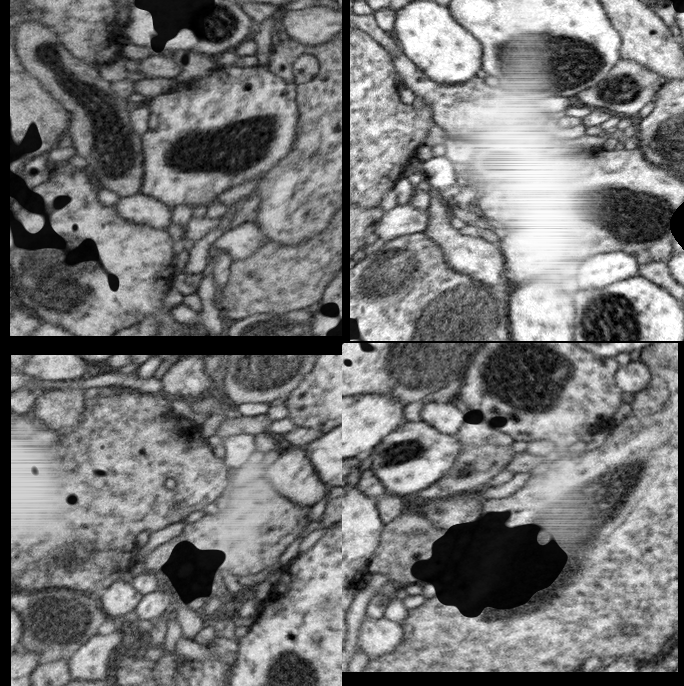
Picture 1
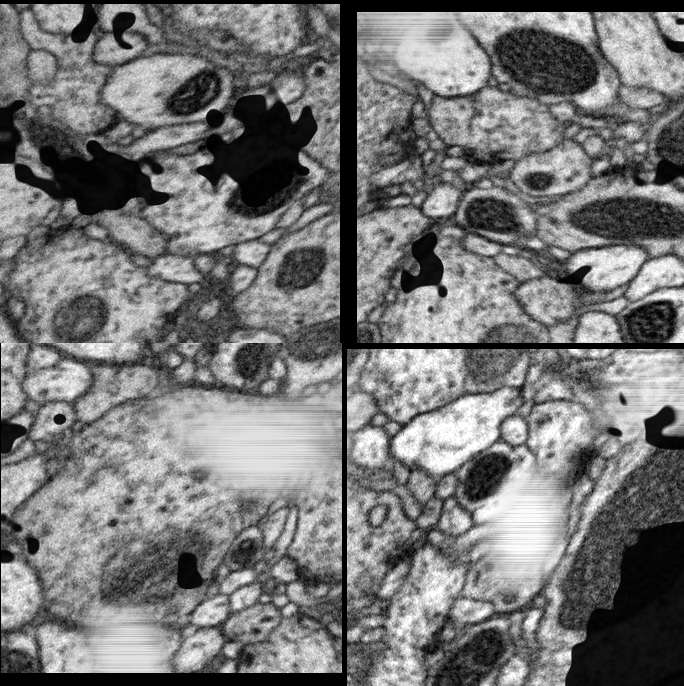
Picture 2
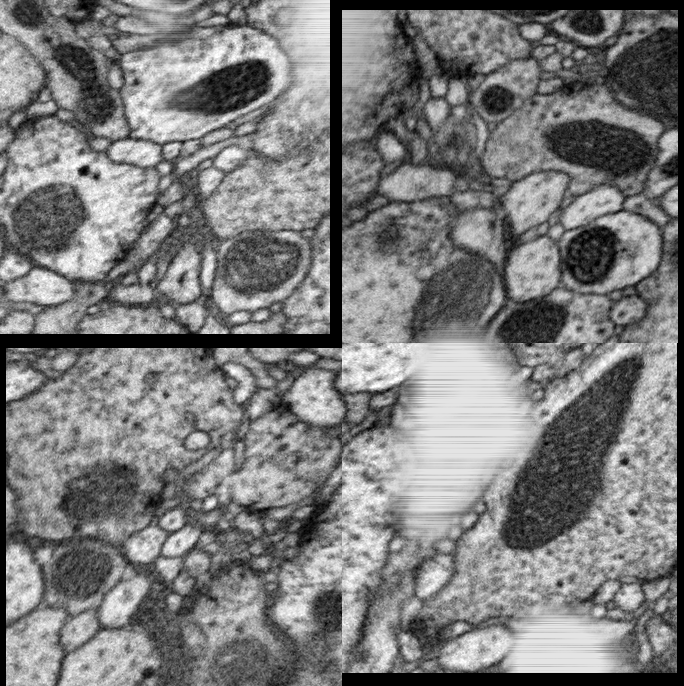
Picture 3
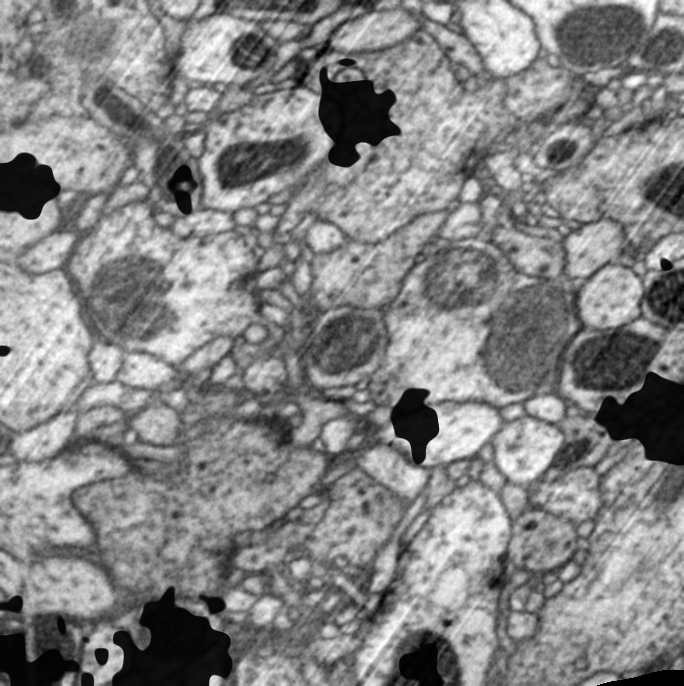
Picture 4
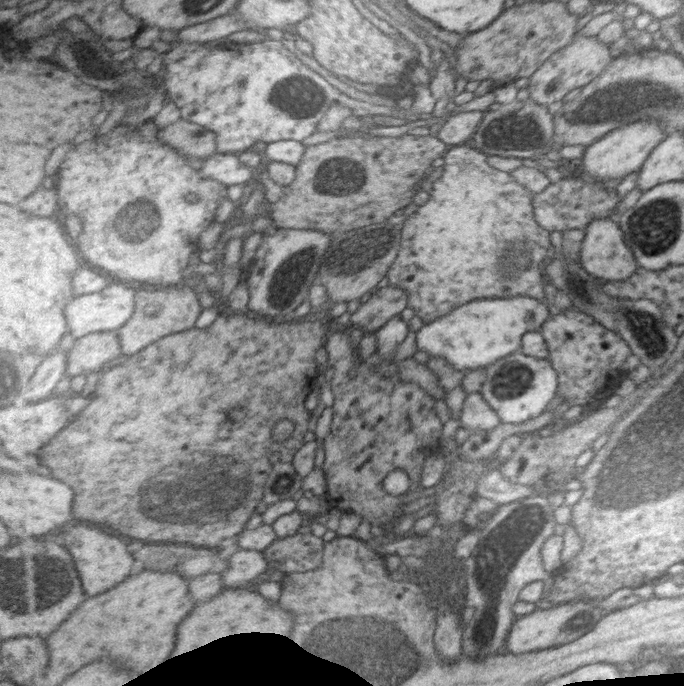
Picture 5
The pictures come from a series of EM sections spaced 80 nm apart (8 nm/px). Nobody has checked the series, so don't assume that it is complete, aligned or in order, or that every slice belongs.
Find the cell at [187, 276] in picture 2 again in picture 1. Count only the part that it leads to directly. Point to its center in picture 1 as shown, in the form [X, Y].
[140, 209]

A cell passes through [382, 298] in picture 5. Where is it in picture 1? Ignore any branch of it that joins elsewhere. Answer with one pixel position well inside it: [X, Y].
[254, 425]

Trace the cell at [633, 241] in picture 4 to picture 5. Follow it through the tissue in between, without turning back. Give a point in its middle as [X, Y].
[643, 86]

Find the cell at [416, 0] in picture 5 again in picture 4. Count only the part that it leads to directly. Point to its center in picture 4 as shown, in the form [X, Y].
[508, 41]

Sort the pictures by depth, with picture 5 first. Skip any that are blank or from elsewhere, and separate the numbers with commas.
5, 2, 3, 1, 4

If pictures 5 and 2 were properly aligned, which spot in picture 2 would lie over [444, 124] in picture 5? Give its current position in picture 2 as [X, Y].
[425, 191]

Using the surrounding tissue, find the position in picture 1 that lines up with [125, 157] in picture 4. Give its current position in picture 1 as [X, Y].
[64, 123]

